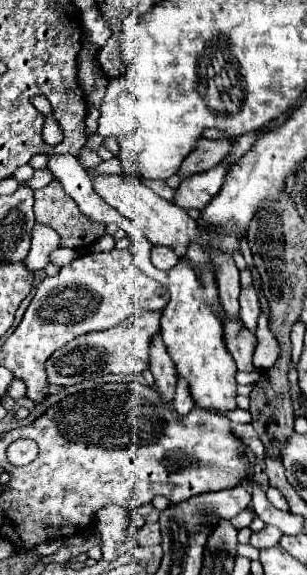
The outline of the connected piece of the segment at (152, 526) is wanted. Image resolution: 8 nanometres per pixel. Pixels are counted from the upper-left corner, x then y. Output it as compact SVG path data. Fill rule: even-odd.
M145 523L139 531L137 531L137 543L139 545L159 545L161 543L161 529L159 523Z

